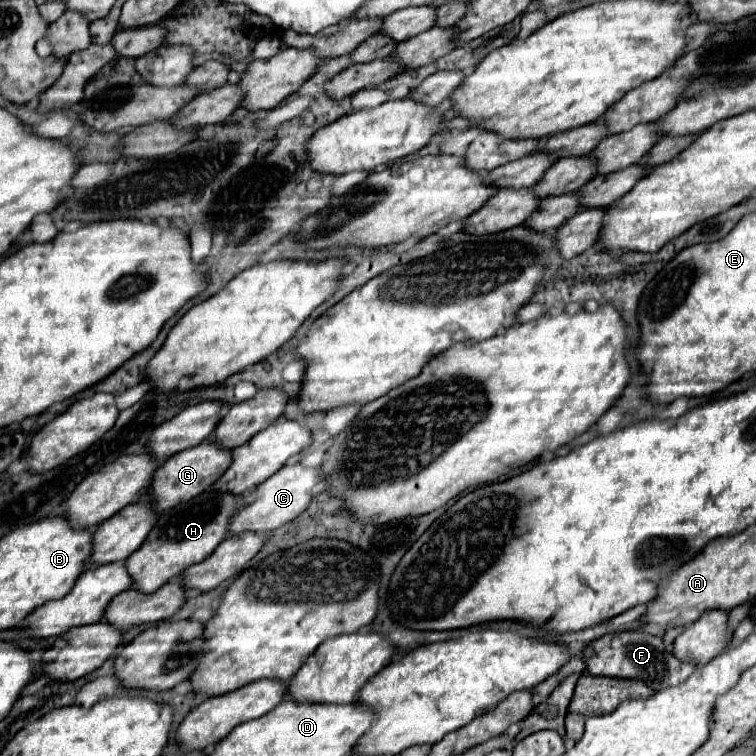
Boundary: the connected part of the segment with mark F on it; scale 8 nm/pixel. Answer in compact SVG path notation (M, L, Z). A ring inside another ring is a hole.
M625 630L617 634L605 634L583 650L583 660L587 666L587 672L593 676L613 676L613 678L639 678L653 690L663 690L669 686L677 686L679 682L685 682L689 674L695 670L691 664L679 662L663 644L659 636L639 632L639 630Z

